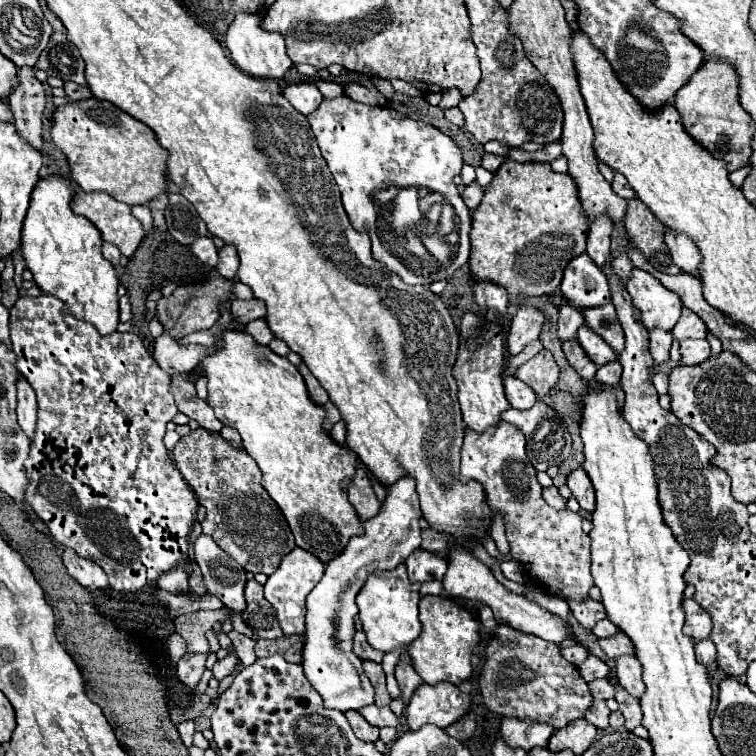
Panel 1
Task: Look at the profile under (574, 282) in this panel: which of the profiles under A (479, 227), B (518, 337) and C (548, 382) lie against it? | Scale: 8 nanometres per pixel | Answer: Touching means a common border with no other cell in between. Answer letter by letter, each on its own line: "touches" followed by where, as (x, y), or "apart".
A: touches (565, 268)
B: apart
C: apart

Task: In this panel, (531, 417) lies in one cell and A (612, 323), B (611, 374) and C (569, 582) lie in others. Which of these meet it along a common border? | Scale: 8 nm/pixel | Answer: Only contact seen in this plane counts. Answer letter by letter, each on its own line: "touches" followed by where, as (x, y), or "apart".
A: apart
B: apart
C: touches (525, 442)

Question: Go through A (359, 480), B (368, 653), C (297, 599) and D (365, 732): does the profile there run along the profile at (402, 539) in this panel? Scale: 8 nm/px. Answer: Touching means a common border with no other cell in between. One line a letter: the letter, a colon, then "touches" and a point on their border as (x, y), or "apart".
A: touches (373, 514)
B: touches (352, 648)
C: touches (306, 599)
D: touches (351, 709)

